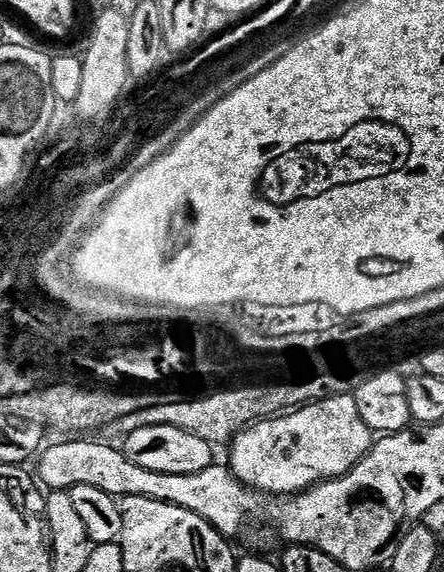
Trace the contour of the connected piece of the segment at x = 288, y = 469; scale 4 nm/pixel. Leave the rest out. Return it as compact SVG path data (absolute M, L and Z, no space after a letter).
M353 395L333 396L327 400L315 400L313 404L303 404L300 408L257 421L242 429L229 445L228 467L241 484L249 486L255 493L269 494L271 497L293 496L315 484L321 484L323 480L332 480L345 474L358 464L371 443L371 430L360 418Z

